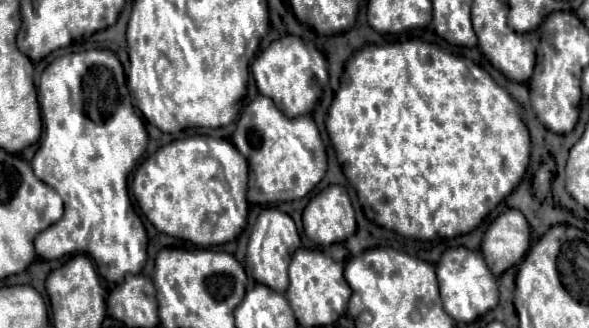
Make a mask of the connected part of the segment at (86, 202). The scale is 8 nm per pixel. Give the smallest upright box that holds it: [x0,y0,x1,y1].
[31,49,147,283]

